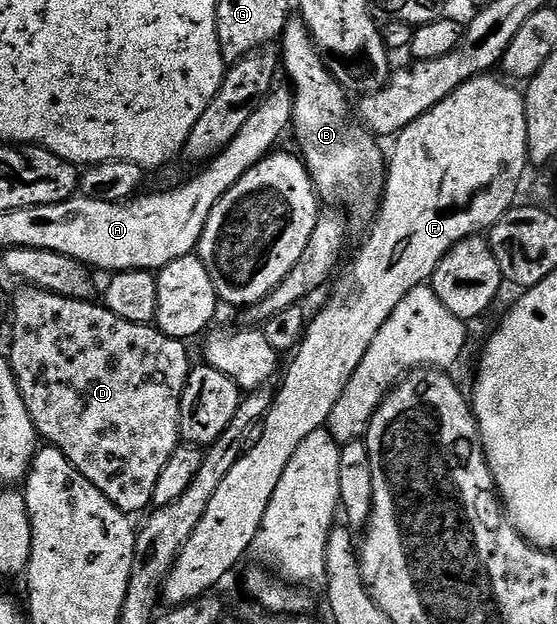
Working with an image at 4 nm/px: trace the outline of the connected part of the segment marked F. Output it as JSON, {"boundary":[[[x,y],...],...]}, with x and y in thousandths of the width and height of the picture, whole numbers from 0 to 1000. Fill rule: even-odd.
{"boundary":[[[874,117],[856,120],[851,127],[840,128],[833,136],[826,136],[826,143],[819,143],[804,155],[797,155],[797,162],[790,162],[790,168],[783,168],[768,181],[761,181],[747,194],[740,194],[740,200],[727,204],[724,210],[716,210],[711,221],[706,224],[707,244],[698,244],[697,248],[697,272],[693,276],[693,306],[688,309],[686,330],[679,338],[679,346],[671,351],[668,362],[662,365],[664,378],[657,383],[657,391],[643,402],[643,410],[628,421],[628,429],[621,434],[621,442],[607,454],[607,462],[600,466],[600,474],[585,486],[585,494],[573,502],[571,506],[555,513],[549,526],[549,534],[542,542],[540,550],[526,564],[528,577],[521,582],[521,590],[504,603],[506,615],[497,615],[492,641],[488,649],[478,659],[476,667],[467,679],[470,692],[463,704],[454,705],[436,721],[431,739],[424,739],[424,745],[417,745],[413,756],[402,763],[402,771],[395,771],[388,790],[381,790],[381,803],[373,803],[373,816],[366,816],[366,829],[359,829],[359,841],[352,841],[352,848],[345,854],[345,861],[338,861],[338,867],[327,877],[327,883],[316,893],[316,899],[309,905],[309,912],[298,920],[298,931],[291,936],[287,949],[289,958],[305,965],[307,974],[325,973],[336,966],[343,966],[346,960],[361,960],[366,954],[375,954],[386,946],[384,939],[433,899],[440,889],[451,888],[456,869],[460,867],[460,854],[467,854],[467,841],[474,835],[474,822],[481,822],[481,809],[488,803],[488,790],[496,790],[496,777],[503,777],[503,764],[510,764],[510,752],[517,752],[517,739],[524,739],[524,731],[531,728],[531,720],[539,720],[542,712],[558,694],[580,689],[591,675],[591,663],[601,654],[603,646],[610,639],[610,633],[619,628],[619,619],[625,617],[627,607],[639,598],[641,587],[654,579],[654,569],[661,563],[662,553],[675,542],[675,534],[682,532],[684,524],[697,514],[698,505],[724,482],[747,458],[770,455],[779,444],[779,433],[790,425],[790,418],[803,405],[813,399],[826,386],[847,383],[864,378],[867,373],[878,372],[890,354],[898,354],[898,348],[908,343],[917,332],[923,330],[923,311],[926,309],[928,293],[948,272],[948,250],[944,247],[944,160],[939,147],[930,146],[907,125],[892,127],[892,119]]]}

